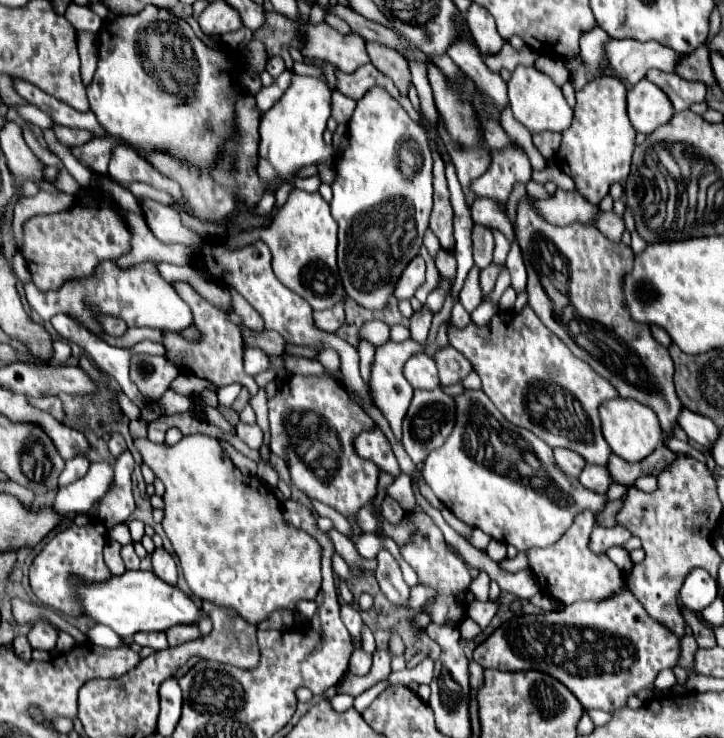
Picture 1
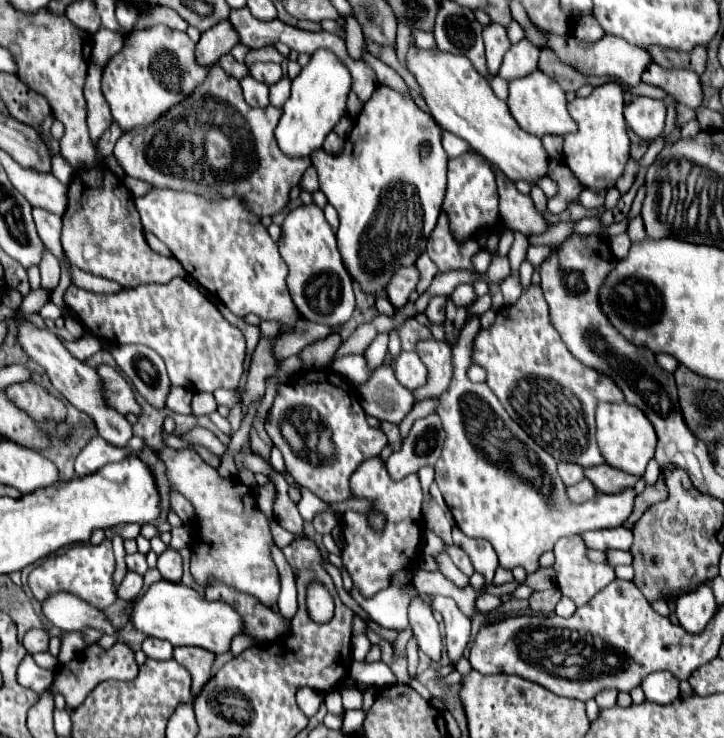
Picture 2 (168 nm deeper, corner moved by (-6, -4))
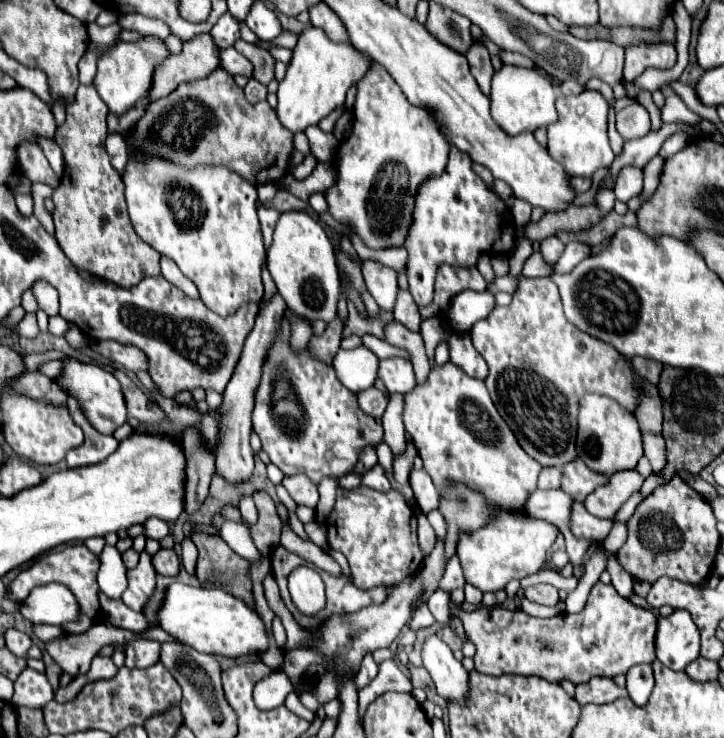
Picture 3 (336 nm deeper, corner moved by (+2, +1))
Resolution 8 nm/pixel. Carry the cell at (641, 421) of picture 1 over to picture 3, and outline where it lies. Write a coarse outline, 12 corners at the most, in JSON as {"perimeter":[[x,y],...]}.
{"perimeter":[[608,396],[580,402],[576,448],[612,476],[636,468],[642,432]]}

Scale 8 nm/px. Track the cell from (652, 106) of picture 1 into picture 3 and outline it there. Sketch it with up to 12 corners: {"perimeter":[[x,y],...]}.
{"perimeter":[[636,100],[616,112],[624,140],[650,132],[648,110]]}

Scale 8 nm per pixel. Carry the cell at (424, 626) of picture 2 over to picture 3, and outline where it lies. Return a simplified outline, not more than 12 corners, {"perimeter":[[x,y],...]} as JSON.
{"perimeter":[[436,634],[422,664],[442,698],[464,704],[468,672]]}

